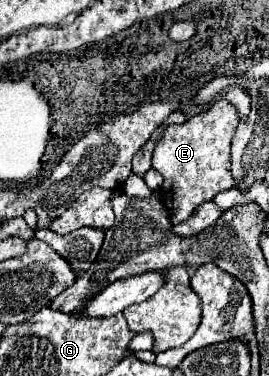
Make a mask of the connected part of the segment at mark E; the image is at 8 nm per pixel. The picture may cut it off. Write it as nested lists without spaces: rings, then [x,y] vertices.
[[[217,99],[207,111],[189,117],[183,125],[169,125],[165,129],[163,139],[153,151],[153,169],[165,177],[159,195],[173,225],[183,223],[195,207],[211,201],[217,193],[235,187],[229,151],[237,121],[237,109],[229,101]]]

